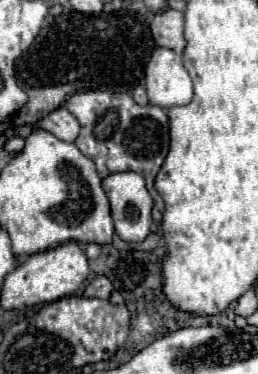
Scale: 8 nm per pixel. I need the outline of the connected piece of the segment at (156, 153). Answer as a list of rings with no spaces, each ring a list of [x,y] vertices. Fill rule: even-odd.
[[[89,90],[89,92],[77,92],[69,96],[63,102],[63,108],[67,108],[81,124],[79,138],[75,140],[75,146],[95,162],[97,172],[101,178],[113,172],[137,172],[147,180],[147,190],[155,200],[153,206],[153,220],[155,224],[161,224],[165,202],[155,190],[153,182],[157,172],[161,170],[161,164],[169,152],[169,118],[167,112],[159,106],[147,104],[139,106],[135,100],[131,100],[129,94],[111,94],[101,90]]]

